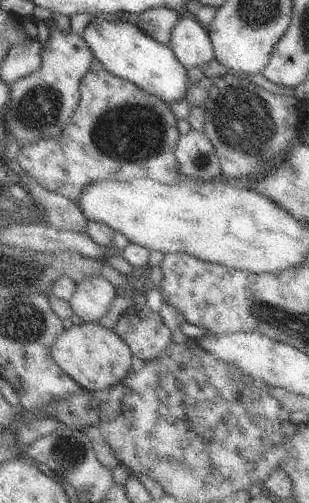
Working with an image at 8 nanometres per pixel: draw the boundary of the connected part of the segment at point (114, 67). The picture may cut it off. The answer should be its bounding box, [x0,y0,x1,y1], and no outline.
[82,17,189,107]

